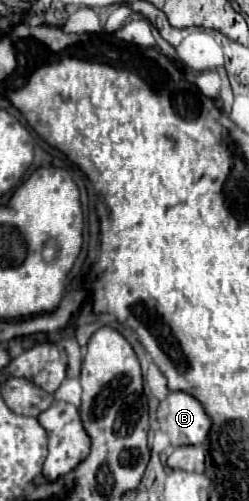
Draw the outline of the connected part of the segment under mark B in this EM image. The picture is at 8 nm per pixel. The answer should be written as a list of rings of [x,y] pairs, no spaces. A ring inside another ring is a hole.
[[[173,391],[159,403],[157,421],[173,447],[201,445],[213,427],[205,407],[185,391]]]

